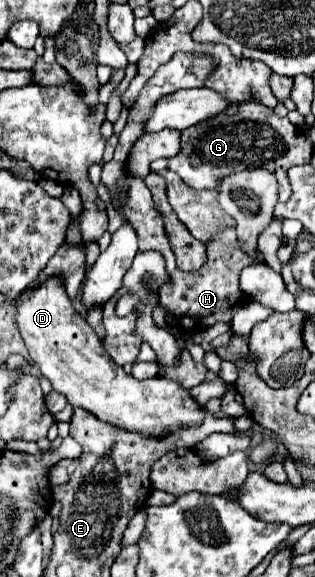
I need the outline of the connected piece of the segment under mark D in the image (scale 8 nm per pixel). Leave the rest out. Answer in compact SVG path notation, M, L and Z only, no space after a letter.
M50 279L42 289L36 289L30 299L18 303L18 329L28 347L30 359L40 367L40 373L52 383L52 389L62 393L72 407L82 407L98 419L116 427L140 431L142 435L164 435L182 425L198 425L204 419L202 409L188 391L164 377L138 381L124 373L110 355L106 355L94 329L76 315L72 301L58 279Z

